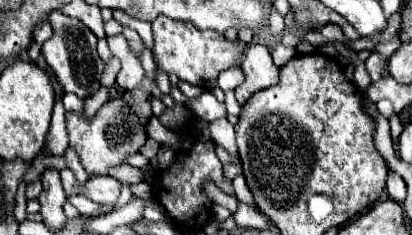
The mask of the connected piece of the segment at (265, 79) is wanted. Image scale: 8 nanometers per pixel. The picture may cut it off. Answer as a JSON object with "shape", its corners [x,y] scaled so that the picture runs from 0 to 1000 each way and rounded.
{"shape":[[[607,187],[592,213],[587,306],[597,323],[592,357],[583,357],[568,391],[583,443],[592,443],[617,391],[655,374],[675,349],[675,289],[660,264],[660,230],[636,187]]]}

